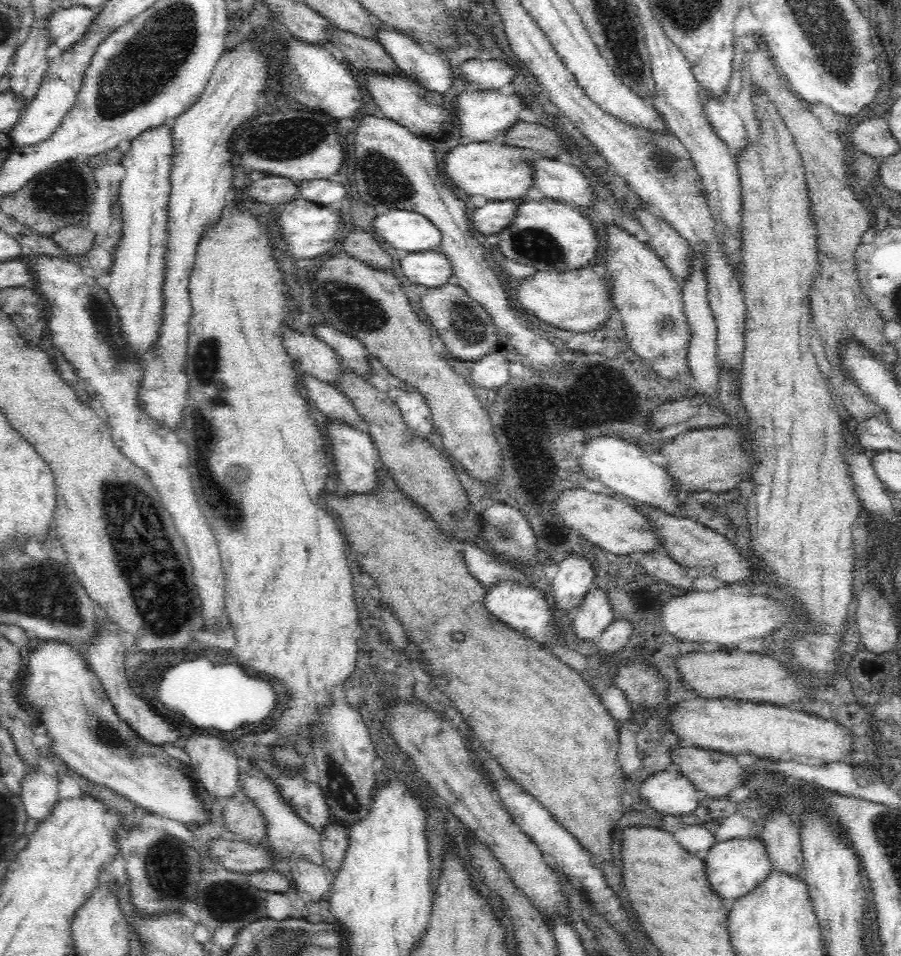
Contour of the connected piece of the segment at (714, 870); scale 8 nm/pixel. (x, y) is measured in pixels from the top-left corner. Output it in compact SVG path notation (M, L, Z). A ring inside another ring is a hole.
M748 837L740 840L717 841L710 848L704 864L712 891L722 900L735 901L750 894L771 871L763 842L760 839L749 840Z

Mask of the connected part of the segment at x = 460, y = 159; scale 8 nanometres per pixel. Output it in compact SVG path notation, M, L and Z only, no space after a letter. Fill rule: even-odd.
M473 142L459 144L446 152L443 159L443 177L458 192L468 196L484 196L488 201L520 200L533 184L531 155L504 143Z

